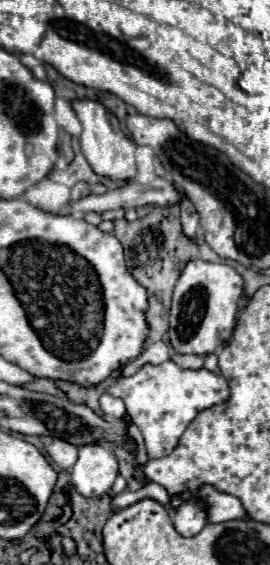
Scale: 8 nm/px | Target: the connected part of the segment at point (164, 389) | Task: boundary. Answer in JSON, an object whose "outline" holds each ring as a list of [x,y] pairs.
{"outline":[[[166,360],[158,366],[144,364],[134,376],[128,378],[118,376],[106,392],[114,398],[120,398],[126,404],[128,416],[144,436],[148,458],[162,458],[170,454],[176,448],[188,424],[196,418],[196,414],[204,408],[224,402],[230,394],[228,382],[222,376],[206,368],[186,370],[174,364],[172,360]]]}

